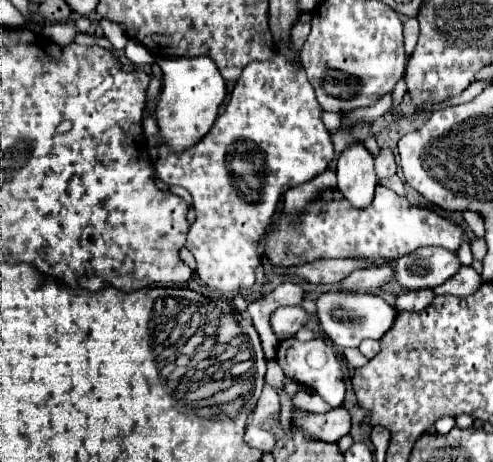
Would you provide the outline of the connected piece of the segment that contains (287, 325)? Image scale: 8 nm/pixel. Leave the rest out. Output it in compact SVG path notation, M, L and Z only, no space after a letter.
M283 306L271 314L269 324L271 324L275 336L279 340L285 340L285 338L295 336L297 330L307 324L307 320L309 320L309 316L301 306Z

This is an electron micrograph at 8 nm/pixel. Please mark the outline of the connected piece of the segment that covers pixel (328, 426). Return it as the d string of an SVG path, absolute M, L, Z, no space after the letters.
M343 406L331 408L325 414L295 410L295 424L303 428L307 434L311 434L313 438L319 438L325 442L337 442L349 432L351 416Z

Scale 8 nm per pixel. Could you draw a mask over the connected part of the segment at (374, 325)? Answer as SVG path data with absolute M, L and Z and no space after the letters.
M331 290L317 298L317 318L323 334L339 348L359 348L359 344L367 338L381 340L381 336L393 324L393 312L381 296L375 294L359 294L359 292L343 292Z

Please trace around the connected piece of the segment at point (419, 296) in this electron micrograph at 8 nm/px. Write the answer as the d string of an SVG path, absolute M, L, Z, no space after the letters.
M417 290L415 292L415 300L413 300L413 306L411 306L411 310L423 310L423 308L427 308L431 302L433 302L433 298L435 298L435 294L433 294L433 290Z

